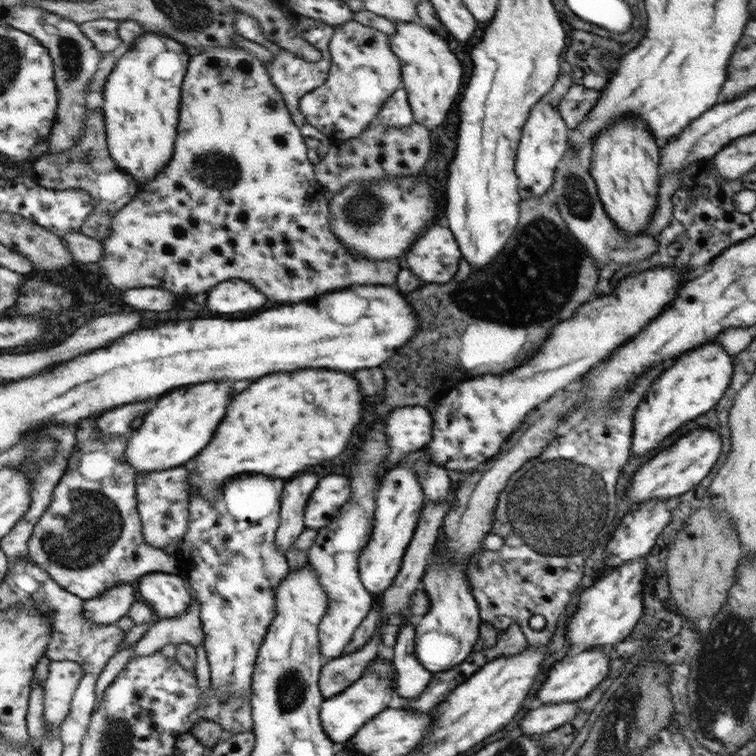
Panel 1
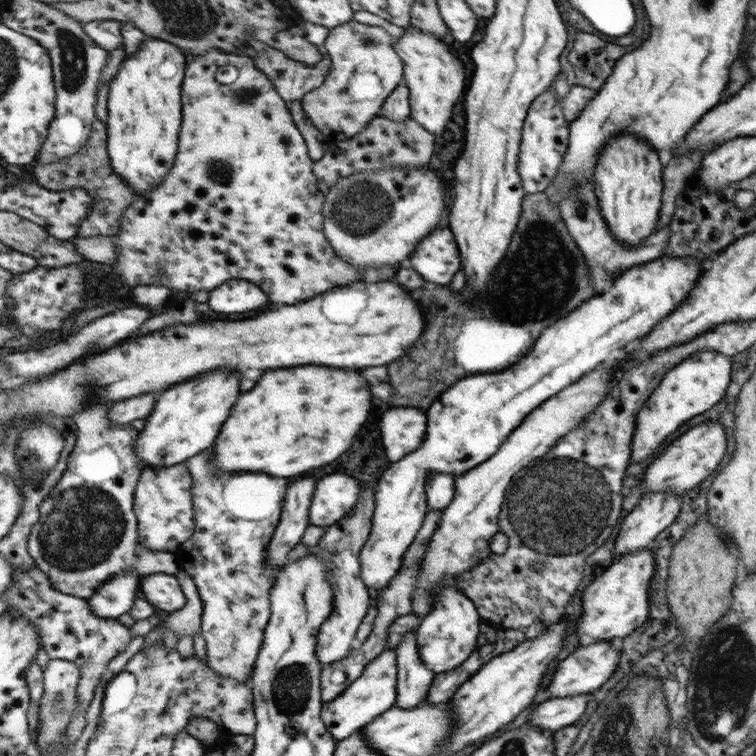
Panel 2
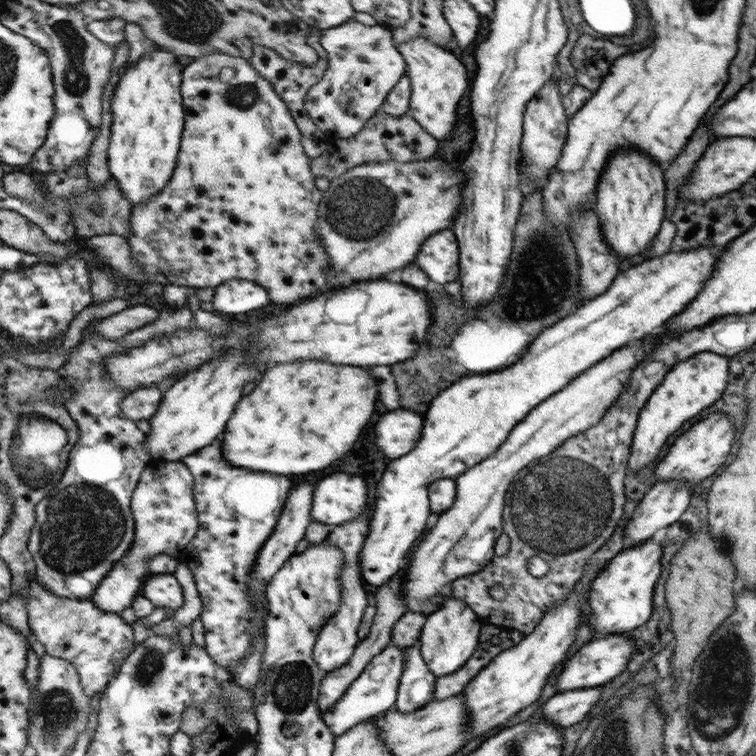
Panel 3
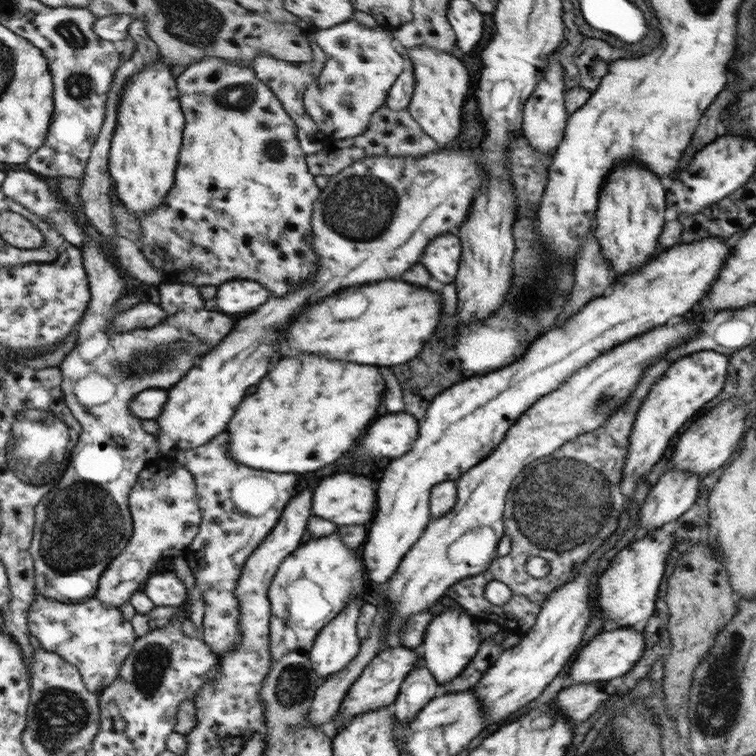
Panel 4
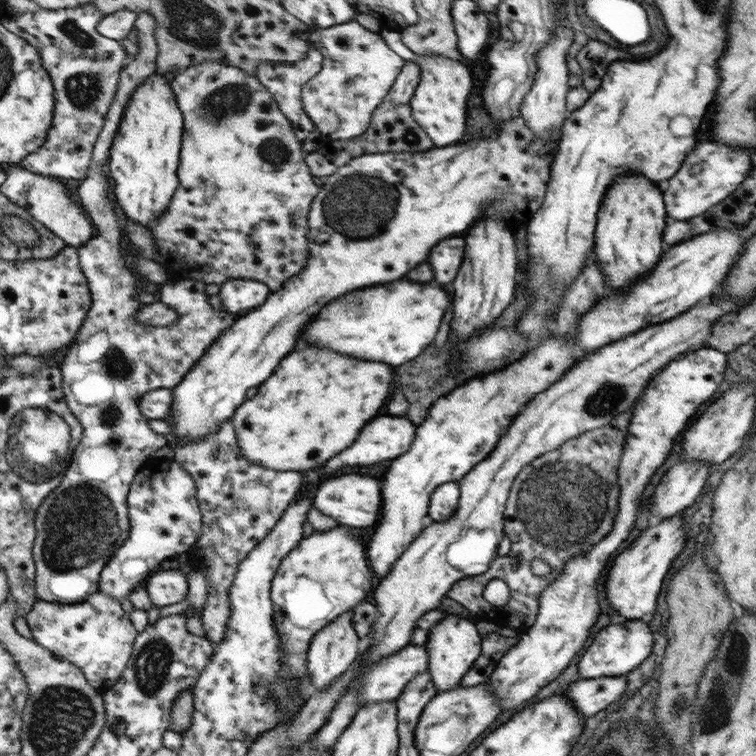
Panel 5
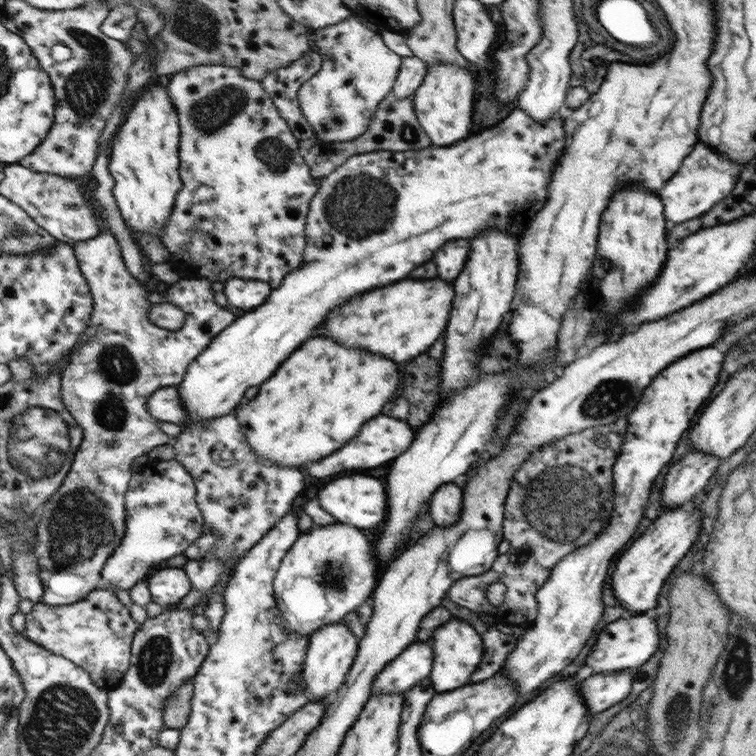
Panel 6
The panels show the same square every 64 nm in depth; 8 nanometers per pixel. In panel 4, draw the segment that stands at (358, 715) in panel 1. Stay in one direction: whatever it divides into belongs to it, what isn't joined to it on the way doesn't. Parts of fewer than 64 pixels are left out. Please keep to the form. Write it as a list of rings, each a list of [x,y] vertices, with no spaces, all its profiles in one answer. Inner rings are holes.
[[[401,645],[377,652],[376,656],[365,666],[360,676],[353,681],[351,688],[348,689],[347,696],[341,702],[337,713],[333,714],[333,719],[329,720],[329,724],[337,725],[337,730],[341,730],[357,714],[387,705],[391,706],[400,692],[401,682],[404,682],[404,677],[415,668],[417,660],[422,660],[420,650]]]

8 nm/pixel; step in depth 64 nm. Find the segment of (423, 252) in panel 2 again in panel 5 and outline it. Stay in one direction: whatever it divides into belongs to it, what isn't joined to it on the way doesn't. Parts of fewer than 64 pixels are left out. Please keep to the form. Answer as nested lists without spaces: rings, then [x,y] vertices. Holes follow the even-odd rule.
[[[447,238],[433,254],[429,254],[429,264],[437,282],[447,284],[454,279],[463,260],[463,246],[463,238]]]

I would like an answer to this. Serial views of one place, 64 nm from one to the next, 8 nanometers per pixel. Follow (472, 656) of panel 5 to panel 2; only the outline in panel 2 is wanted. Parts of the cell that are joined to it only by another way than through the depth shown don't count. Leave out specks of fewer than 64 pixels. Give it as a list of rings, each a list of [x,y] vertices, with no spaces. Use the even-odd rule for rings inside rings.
[[[454,578],[440,579],[431,592],[434,593],[434,601],[431,603],[434,607],[420,617],[420,623],[413,634],[421,662],[437,676],[441,672],[457,668],[472,654],[471,648],[475,648],[479,634],[479,618],[473,602],[465,594],[461,594]]]

